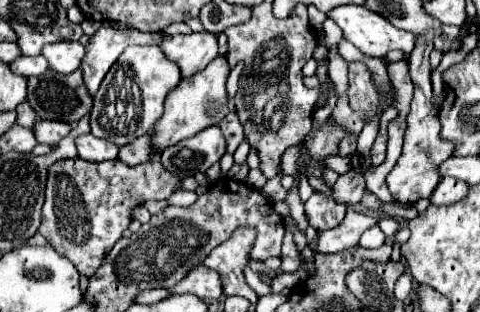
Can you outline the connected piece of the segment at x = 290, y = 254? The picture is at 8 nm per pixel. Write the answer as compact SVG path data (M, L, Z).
M285 233L281 261L283 261L283 265L281 265L281 271L283 273L295 273L303 265L303 259L301 259L297 247L295 247L295 241L293 241L293 235L291 233Z

